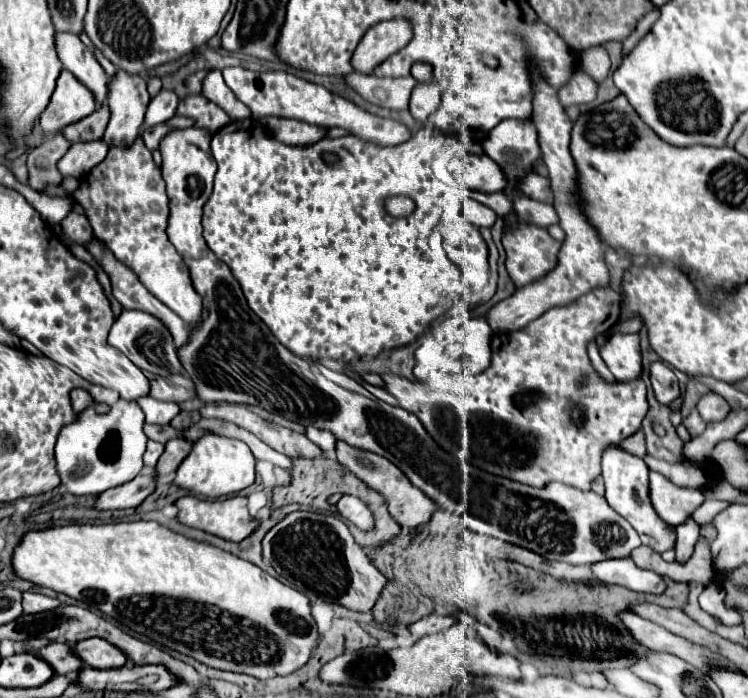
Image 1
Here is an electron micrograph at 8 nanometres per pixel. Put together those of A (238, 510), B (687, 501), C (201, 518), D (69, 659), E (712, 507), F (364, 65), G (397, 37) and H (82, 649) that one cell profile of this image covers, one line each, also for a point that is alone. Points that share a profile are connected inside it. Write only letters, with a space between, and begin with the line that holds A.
A C
B
D
E
F G
H

